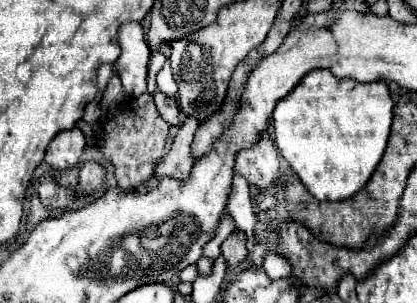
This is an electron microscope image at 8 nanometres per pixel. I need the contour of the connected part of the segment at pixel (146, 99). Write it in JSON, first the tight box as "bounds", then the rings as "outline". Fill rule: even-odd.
{"bounds":[95,93,169,191],"outline":[[[143,93],[141,97],[131,99],[127,103],[127,111],[123,111],[123,115],[117,115],[113,125],[103,123],[103,135],[99,141],[95,141],[95,145],[103,147],[103,153],[113,163],[119,187],[123,191],[133,191],[153,177],[155,165],[165,155],[167,135],[169,135],[169,125],[155,109],[153,97],[149,93]]]}

